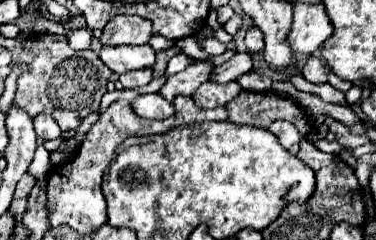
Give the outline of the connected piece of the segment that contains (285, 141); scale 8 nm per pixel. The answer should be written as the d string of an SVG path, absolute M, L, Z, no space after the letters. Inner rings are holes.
M274 121L274 125L270 125L268 131L274 133L278 137L278 141L282 143L282 147L286 147L286 149L290 149L294 143L298 143L302 139L298 129L290 121Z

